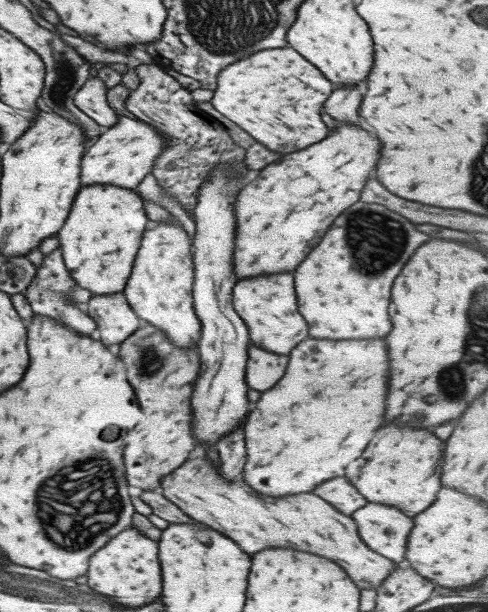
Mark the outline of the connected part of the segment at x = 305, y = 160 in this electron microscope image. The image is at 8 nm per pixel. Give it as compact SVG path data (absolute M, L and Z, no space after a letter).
M335 126L325 140L307 146L307 150L285 154L283 158L267 164L257 178L243 184L237 193L233 209L237 240L234 238L232 259L237 281L257 274L291 272L301 262L301 258L319 242L321 234L325 234L333 218L359 200L359 192L377 160L379 138L357 126Z

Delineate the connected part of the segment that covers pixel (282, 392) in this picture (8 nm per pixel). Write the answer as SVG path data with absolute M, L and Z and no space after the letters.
M383 338L373 340L301 340L289 351L285 374L251 405L244 422L243 442L246 461L241 478L258 495L282 497L312 492L325 479L341 476L344 468L359 458L373 432L383 422L387 394L387 350Z

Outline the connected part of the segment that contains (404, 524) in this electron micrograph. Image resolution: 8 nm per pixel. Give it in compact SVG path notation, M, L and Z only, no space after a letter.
M366 502L350 518L356 524L359 538L365 546L395 564L404 561L406 540L413 521L401 510Z

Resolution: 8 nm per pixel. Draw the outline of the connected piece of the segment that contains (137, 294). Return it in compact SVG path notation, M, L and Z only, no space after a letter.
M172 219L172 221L157 221L154 229L144 230L142 232L141 244L139 250L135 254L133 264L125 283L122 293L126 298L127 304L131 310L143 320L151 323L155 328L165 333L167 338L172 340L175 346L188 349L189 347L197 348L200 337L201 325L199 319L193 310L191 289L193 282L193 265L192 265L192 245L189 244L189 237L185 230L181 228L180 223Z

